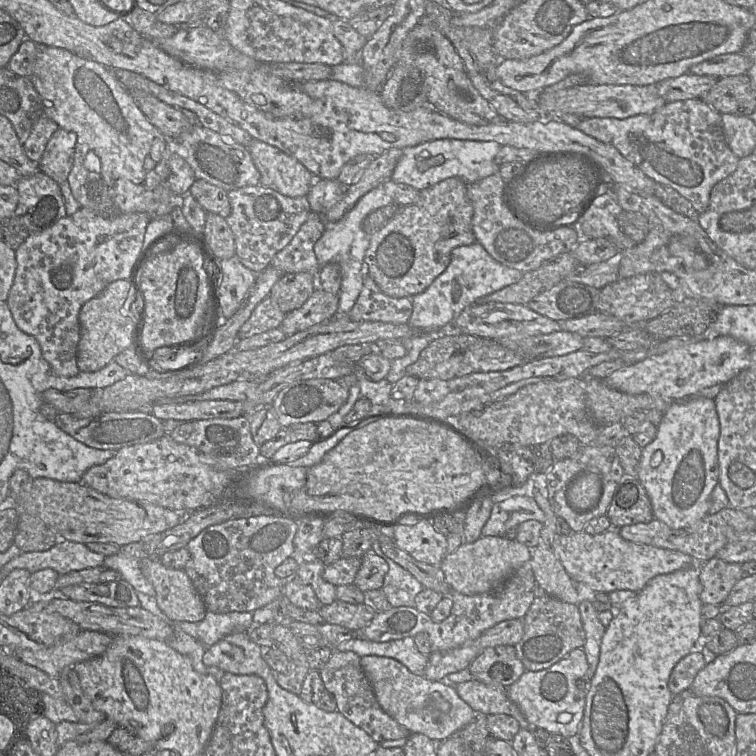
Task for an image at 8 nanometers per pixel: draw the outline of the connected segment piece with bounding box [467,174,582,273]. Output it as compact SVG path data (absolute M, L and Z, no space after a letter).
M494 174L467 184L467 196L474 210L472 230L476 242L480 243L492 258L500 264L525 273L574 249L582 238L576 226L560 227L553 231L541 231L530 227L514 217L504 205L501 197L504 183L499 174Z

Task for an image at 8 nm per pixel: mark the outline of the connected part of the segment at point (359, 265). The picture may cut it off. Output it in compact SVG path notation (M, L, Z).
M379 185L358 199L355 205L337 222L328 223L325 231L314 245L314 253L320 266L327 263L337 263L341 267L342 281L338 294L338 310L342 315L347 315L355 304L365 277L364 254L369 246L370 236L363 230L364 219L374 210L386 206L392 199Z

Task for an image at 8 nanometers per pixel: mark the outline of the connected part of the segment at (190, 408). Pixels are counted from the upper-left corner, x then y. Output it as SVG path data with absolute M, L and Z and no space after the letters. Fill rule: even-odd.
M205 400L184 404L154 404L150 413L160 420L231 419L243 415L243 402L232 400Z

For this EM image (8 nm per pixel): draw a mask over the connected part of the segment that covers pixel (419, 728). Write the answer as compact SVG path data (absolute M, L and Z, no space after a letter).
M366 655L360 662L380 707L412 734L424 734L434 741L442 741L470 724L478 714L483 714L475 712L453 687L416 675L394 658Z

